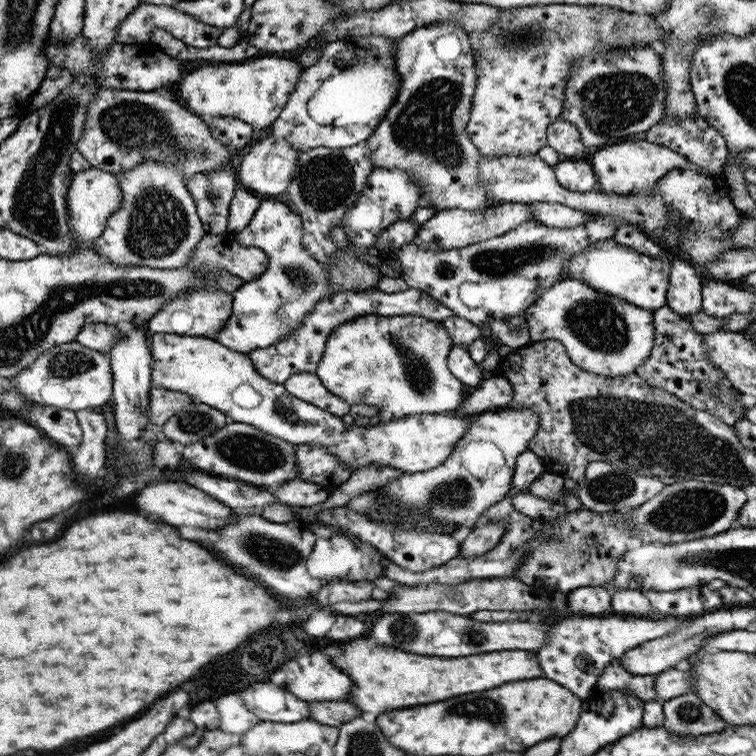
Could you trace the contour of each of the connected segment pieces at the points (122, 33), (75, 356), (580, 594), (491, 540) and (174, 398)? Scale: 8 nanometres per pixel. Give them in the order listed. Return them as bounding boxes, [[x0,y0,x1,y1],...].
[[116,3,224,48],[12,340,113,410],[566,586,612,616],[458,521,504,557],[148,386,192,426]]

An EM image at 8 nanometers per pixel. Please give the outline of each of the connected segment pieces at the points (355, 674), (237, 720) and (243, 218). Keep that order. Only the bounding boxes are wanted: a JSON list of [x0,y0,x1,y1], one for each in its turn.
[[330,638,542,714],[216,694,260,736],[227,185,262,234]]

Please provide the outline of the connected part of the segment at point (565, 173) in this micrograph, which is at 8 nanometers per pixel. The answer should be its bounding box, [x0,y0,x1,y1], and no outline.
[555,159,598,192]

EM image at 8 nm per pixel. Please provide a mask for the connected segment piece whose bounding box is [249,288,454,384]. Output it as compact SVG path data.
M408 288L400 292L387 293L374 290L372 293L360 293L355 291L344 291L330 294L318 302L312 311L304 317L304 322L294 329L286 339L282 339L274 346L256 349L249 353L250 360L257 373L270 382L282 384L290 376L312 371L315 372L322 354L324 354L326 342L330 332L358 316L376 314L378 316L413 314L423 316L435 321L443 321L452 317L454 312L438 303L436 300L418 289Z

